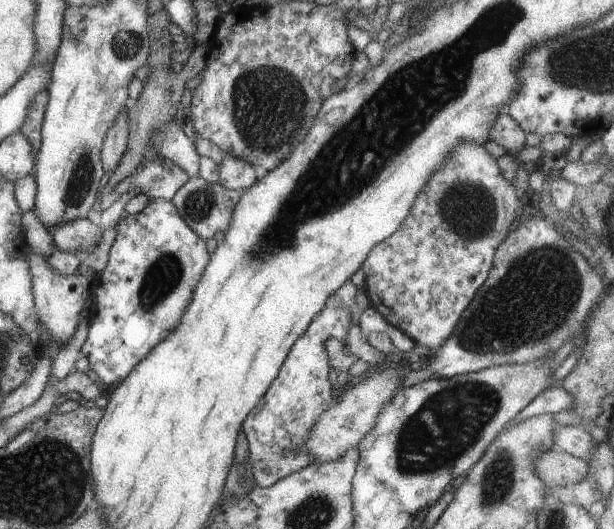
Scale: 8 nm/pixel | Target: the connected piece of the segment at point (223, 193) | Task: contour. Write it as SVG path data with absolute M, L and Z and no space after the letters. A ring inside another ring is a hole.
M189 178L171 198L178 214L190 225L190 228L204 240L214 238L218 232L228 232L230 220L236 204L244 196L244 190L230 189L223 183L210 183L200 178Z

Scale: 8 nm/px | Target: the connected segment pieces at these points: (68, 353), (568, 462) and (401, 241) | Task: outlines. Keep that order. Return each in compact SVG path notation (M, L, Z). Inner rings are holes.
M89 316L80 320L74 338L72 338L67 346L59 350L59 354L55 358L54 363L51 364L52 370L50 375L55 379L62 380L73 371L75 362L80 356L80 348L86 341L89 330L88 326L90 326Z
M557 449L542 452L534 460L534 474L550 488L566 488L584 481L590 474L586 459L579 459Z
M466 140L460 142L460 144L456 146L456 150L454 150L450 162L448 162L442 170L438 170L438 172L428 180L428 184L422 188L422 192L418 194L418 198L416 198L416 202L414 202L410 214L408 214L406 220L402 222L402 226L400 226L394 234L391 234L386 240L382 240L382 242L376 244L376 246L368 252L364 264L361 266L365 274L364 281L361 285L364 288L366 296L369 298L371 309L378 311L392 326L402 330L406 336L410 336L418 345L419 352L424 352L428 348L431 348L433 351L438 348L438 346L441 346L442 342L444 342L448 336L452 336L452 330L456 328L456 324L458 324L462 312L468 308L470 300L474 298L478 288L480 288L482 283L488 278L498 245L503 240L506 240L508 232L510 232L510 226L514 224L514 220L519 220L518 215L521 212L521 207L523 207L523 205L520 201L520 196L518 196L518 190L511 182L508 182L506 177L502 174L500 166L498 166L497 158L494 158L485 146L480 146L480 144L476 144L476 142L466 142Z

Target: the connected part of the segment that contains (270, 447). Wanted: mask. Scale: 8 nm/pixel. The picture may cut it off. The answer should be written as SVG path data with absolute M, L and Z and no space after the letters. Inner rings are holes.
M325 306L320 316L310 323L306 332L294 342L278 376L270 384L260 402L250 410L241 431L248 440L248 458L252 465L253 482L258 487L269 487L289 474L294 474L314 463L308 456L304 442L316 420L335 402L330 383L330 358L325 342L328 338L344 340L352 325L348 308Z

